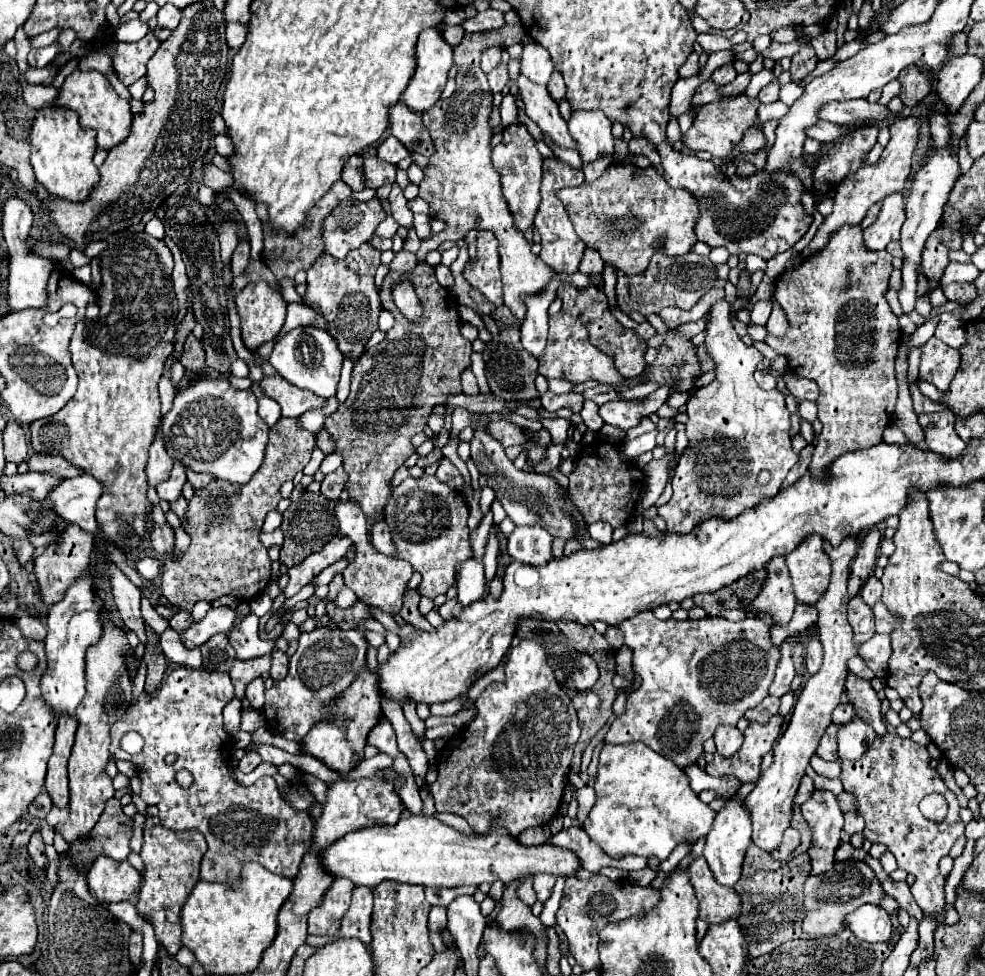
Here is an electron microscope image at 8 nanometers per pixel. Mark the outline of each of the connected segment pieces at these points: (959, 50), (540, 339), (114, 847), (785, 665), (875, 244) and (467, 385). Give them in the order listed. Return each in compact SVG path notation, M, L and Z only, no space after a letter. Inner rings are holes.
M957 33L953 41L949 41L949 55L965 55L967 53L967 33Z
M557 273L557 277L553 277L553 281L549 283L549 289L545 293L525 299L527 315L521 321L521 343L533 357L541 357L541 353L545 351L547 319L549 319L547 309L553 303L553 299L557 297L557 289L561 285L573 285L573 287L585 289L591 285L591 279L583 273L573 273L573 277L565 277L565 273Z
M109 799L107 807L93 827L93 835L89 841L77 841L71 845L69 857L77 861L79 867L85 869L87 859L95 859L93 855L111 855L111 859L123 861L129 855L129 837L133 829L133 819L129 819L121 803L117 799Z
M785 639L781 645L781 661L773 679L773 685L769 687L769 695L773 697L783 697L785 693L789 693L791 681L795 677L795 669L793 669L793 661L791 661L791 649L793 649L793 641Z
M891 193L885 197L881 215L877 221L863 231L867 249L885 249L891 241L899 241L899 231L905 221L905 203L903 193Z
M465 369L465 373L461 373L461 385L465 395L479 395L479 385L471 369Z

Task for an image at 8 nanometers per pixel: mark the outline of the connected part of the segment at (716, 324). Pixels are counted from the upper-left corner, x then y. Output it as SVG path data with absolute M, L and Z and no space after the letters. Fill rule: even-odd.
M717 301L709 313L709 325L707 325L707 351L715 359L717 377L709 385L697 389L687 403L687 423L685 433L689 439L687 449L681 453L677 461L677 469L673 475L673 497L667 505L659 507L659 517L665 519L667 529L673 533L689 533L693 527L703 523L711 517L721 519L733 519L741 515L745 509L755 507L763 499L771 499L779 493L779 487L783 479L787 477L789 469L797 463L797 455L791 449L791 437L789 437L789 411L785 407L783 393L777 389L763 391L757 387L753 373L757 365L763 363L763 355L755 349L745 345L737 331L731 325L729 319L729 303ZM759 471L769 471L771 479L767 485L757 483Z

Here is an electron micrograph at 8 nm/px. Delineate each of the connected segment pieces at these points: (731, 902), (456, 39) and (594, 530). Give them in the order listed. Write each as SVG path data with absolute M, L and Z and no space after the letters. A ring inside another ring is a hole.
M697 857L689 865L689 877L699 899L699 919L703 919L707 925L739 919L741 901L737 897L737 891L719 885L713 873L709 873L707 861L703 857Z
M459 25L459 27L445 27L445 31L443 31L443 39L451 45L451 47L455 47L457 43L461 43L461 37L465 35L465 31L463 31L463 27Z
M595 523L595 525L589 525L589 537L591 539L595 539L595 541L599 541L601 545L607 545L607 543L611 543L611 533L613 533L613 529L609 527L609 525L605 525L605 523Z

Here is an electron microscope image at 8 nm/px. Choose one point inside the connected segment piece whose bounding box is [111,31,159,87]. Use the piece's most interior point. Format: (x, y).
(129, 59)

